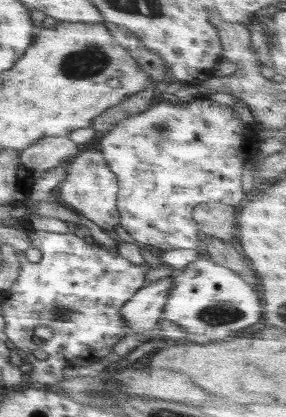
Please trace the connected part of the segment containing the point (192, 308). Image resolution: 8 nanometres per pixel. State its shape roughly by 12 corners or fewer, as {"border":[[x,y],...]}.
{"border":[[205,255],[171,276],[161,318],[229,338],[261,318],[256,288]]}

